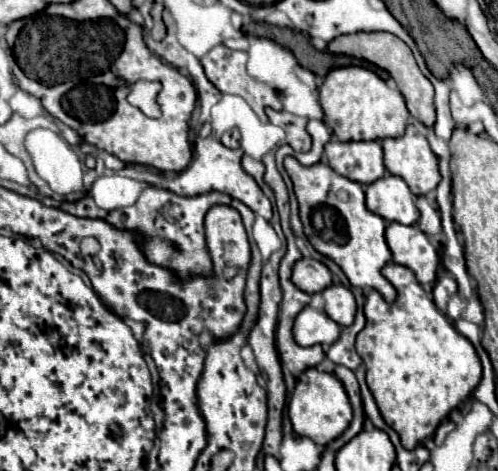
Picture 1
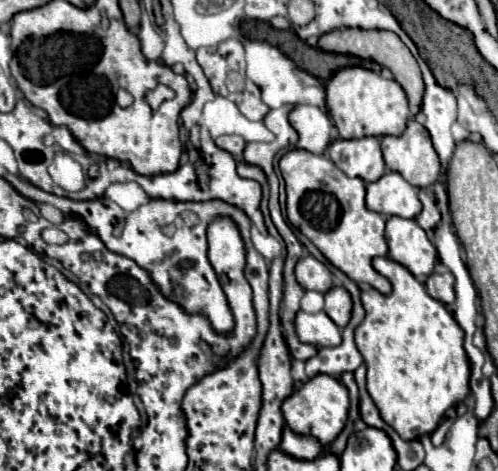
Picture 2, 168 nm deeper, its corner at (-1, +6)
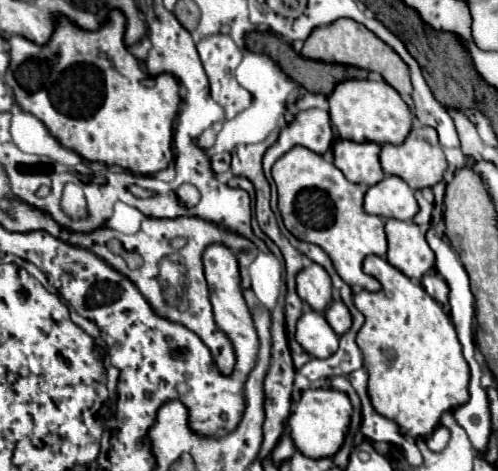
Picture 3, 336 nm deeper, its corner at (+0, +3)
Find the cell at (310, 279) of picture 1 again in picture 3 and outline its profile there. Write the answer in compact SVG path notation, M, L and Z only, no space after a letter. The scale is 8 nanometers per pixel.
M311 263L309 267L301 269L297 275L299 297L319 313L323 313L331 303L331 289L333 285L327 271L317 263Z

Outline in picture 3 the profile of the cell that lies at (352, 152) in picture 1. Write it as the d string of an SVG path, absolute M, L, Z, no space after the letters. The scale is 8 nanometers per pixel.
M339 139L333 145L335 165L341 169L341 173L351 183L359 183L365 187L371 187L385 177L379 163L379 151L381 147L369 141L355 143L355 141Z

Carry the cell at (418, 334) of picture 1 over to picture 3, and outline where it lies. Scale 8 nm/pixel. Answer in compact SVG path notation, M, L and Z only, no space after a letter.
M369 255L363 261L363 271L383 285L379 293L361 291L355 295L355 305L365 315L357 345L369 373L371 403L379 415L393 419L403 435L427 437L445 411L469 401L469 365L461 355L455 327L439 303L387 259Z

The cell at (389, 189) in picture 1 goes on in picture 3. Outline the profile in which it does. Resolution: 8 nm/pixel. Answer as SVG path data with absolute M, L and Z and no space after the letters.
M385 177L381 183L367 189L365 211L369 215L409 221L417 215L419 205L413 191L401 177Z

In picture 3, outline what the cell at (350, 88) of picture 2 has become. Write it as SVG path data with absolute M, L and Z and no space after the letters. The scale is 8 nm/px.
M349 79L341 81L329 95L329 115L335 131L341 139L349 141L373 141L373 143L393 143L399 145L411 131L411 113L401 95L385 81L369 79Z

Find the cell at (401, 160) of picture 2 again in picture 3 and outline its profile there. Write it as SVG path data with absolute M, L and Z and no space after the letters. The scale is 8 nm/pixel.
M421 127L421 129L411 129L411 133L401 145L385 143L381 147L381 167L387 175L401 177L411 189L423 189L423 187L433 187L443 179L447 161L443 149L439 147L437 133L431 127Z

